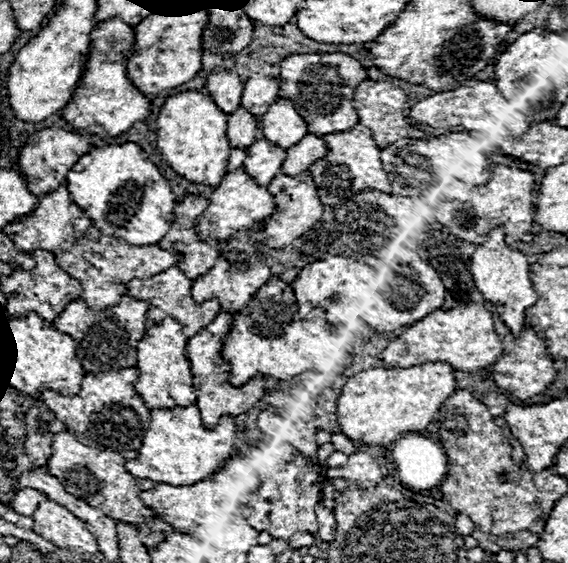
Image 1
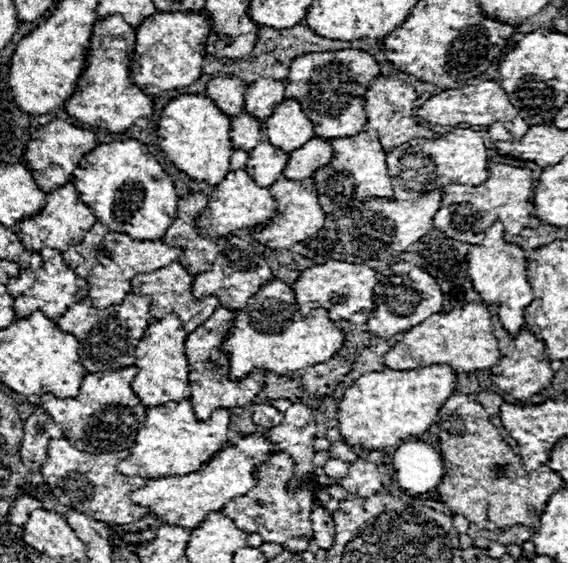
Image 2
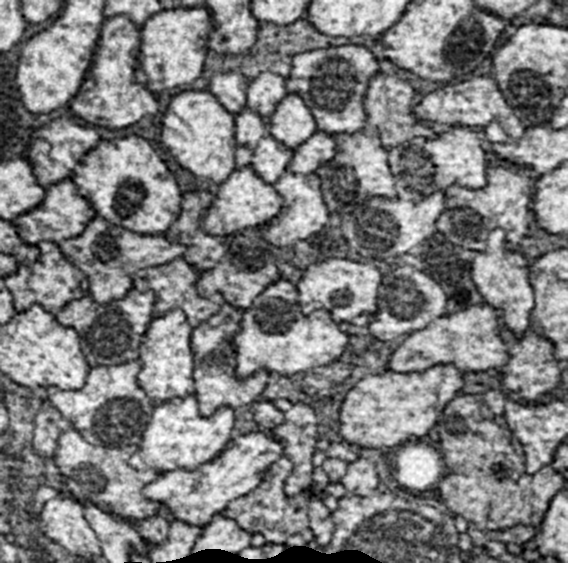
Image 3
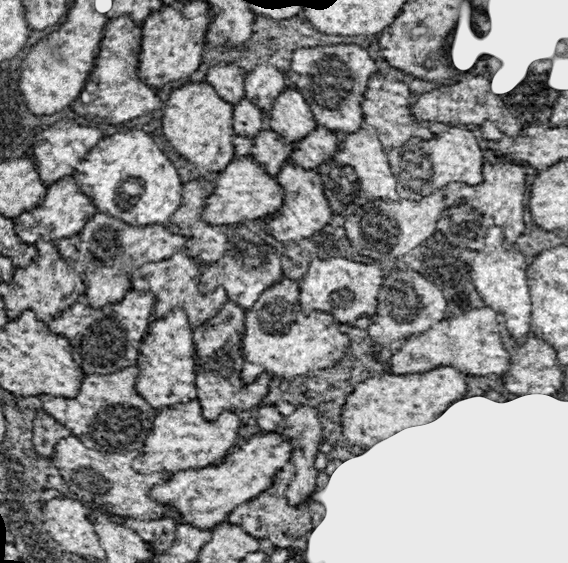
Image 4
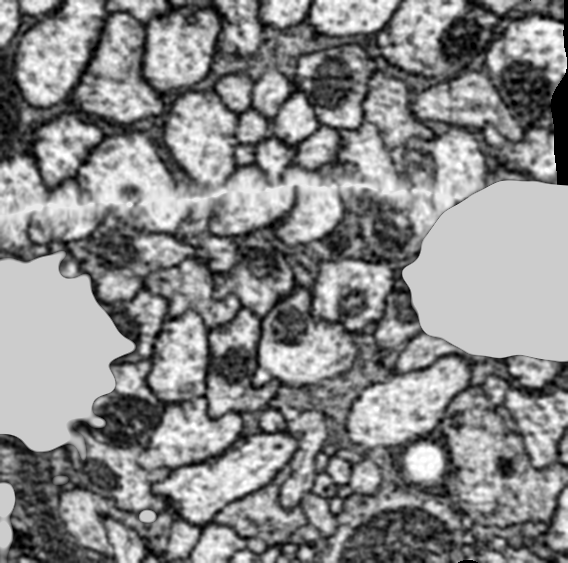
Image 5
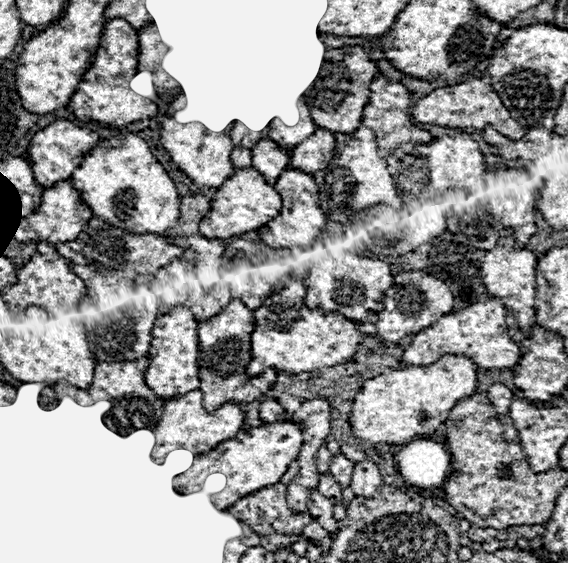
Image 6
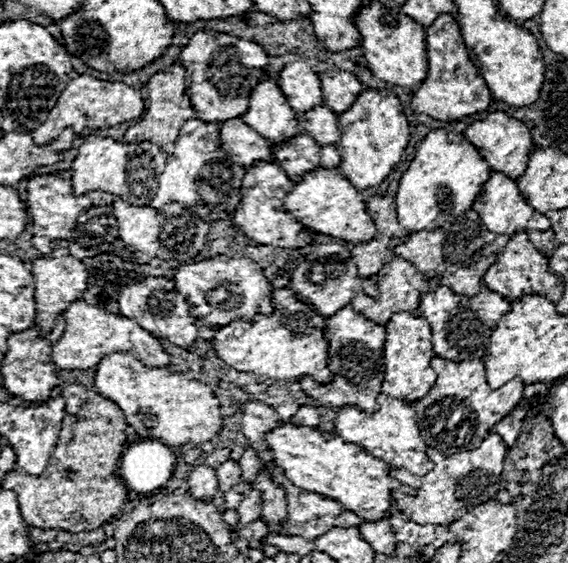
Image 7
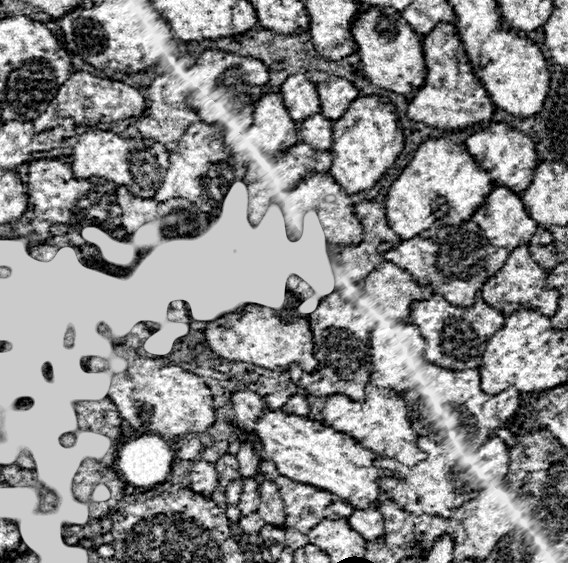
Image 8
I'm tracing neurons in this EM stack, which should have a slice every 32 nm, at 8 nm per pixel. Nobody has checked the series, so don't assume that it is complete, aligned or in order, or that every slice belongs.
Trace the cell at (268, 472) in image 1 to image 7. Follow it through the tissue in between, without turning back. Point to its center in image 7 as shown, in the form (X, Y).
(309, 515)

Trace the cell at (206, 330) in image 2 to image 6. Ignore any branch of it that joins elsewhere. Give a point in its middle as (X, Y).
(226, 349)

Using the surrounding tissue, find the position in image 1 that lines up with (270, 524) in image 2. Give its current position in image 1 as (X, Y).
(279, 521)

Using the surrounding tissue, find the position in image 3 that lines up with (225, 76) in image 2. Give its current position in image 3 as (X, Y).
(226, 71)

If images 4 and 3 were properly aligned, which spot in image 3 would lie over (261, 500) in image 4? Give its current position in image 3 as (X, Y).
(256, 495)

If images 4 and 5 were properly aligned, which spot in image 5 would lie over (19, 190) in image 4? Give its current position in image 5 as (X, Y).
(21, 194)

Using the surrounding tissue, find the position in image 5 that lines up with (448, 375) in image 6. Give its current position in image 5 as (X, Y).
(443, 373)

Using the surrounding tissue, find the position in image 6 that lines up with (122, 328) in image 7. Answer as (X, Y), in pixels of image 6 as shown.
(451, 326)

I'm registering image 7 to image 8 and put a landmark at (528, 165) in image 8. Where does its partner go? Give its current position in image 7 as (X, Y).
(522, 152)

